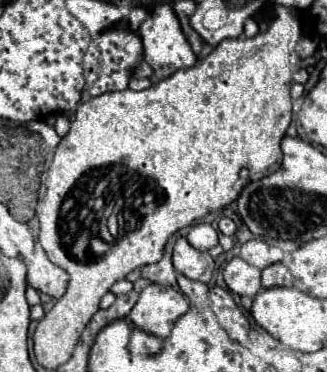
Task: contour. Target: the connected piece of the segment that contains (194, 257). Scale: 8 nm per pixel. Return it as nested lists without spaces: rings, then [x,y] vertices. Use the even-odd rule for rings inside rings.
[[[178,238],[176,240],[176,246],[174,246],[174,268],[188,276],[190,280],[200,280],[200,282],[208,282],[212,278],[212,272],[214,272],[214,260],[208,252],[202,252],[202,250],[184,250],[184,248],[192,248],[188,244],[186,238]],[[210,262],[212,262],[212,270],[210,268]]]

